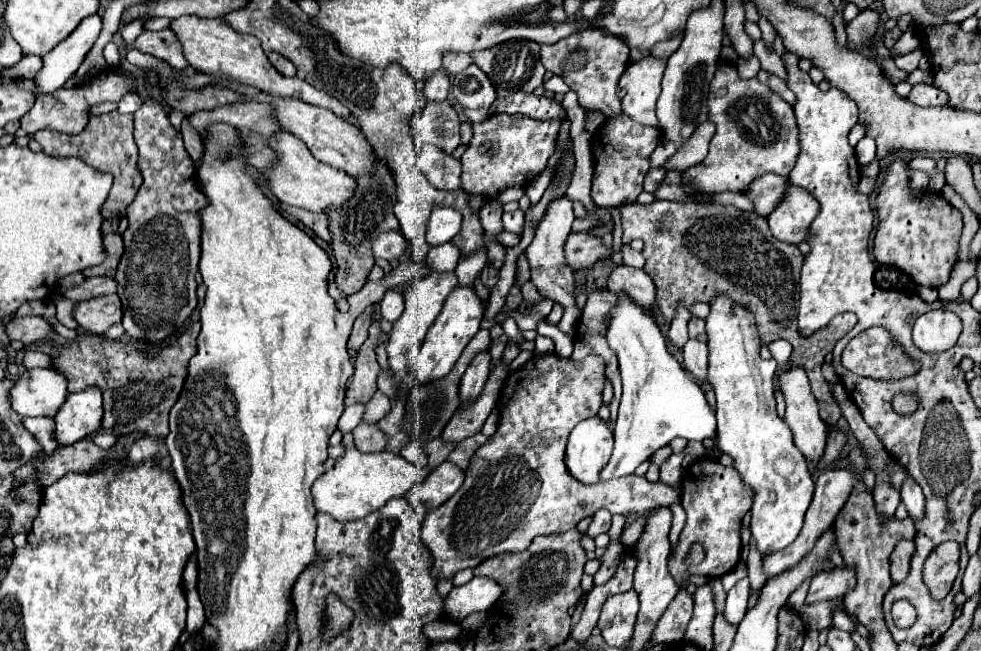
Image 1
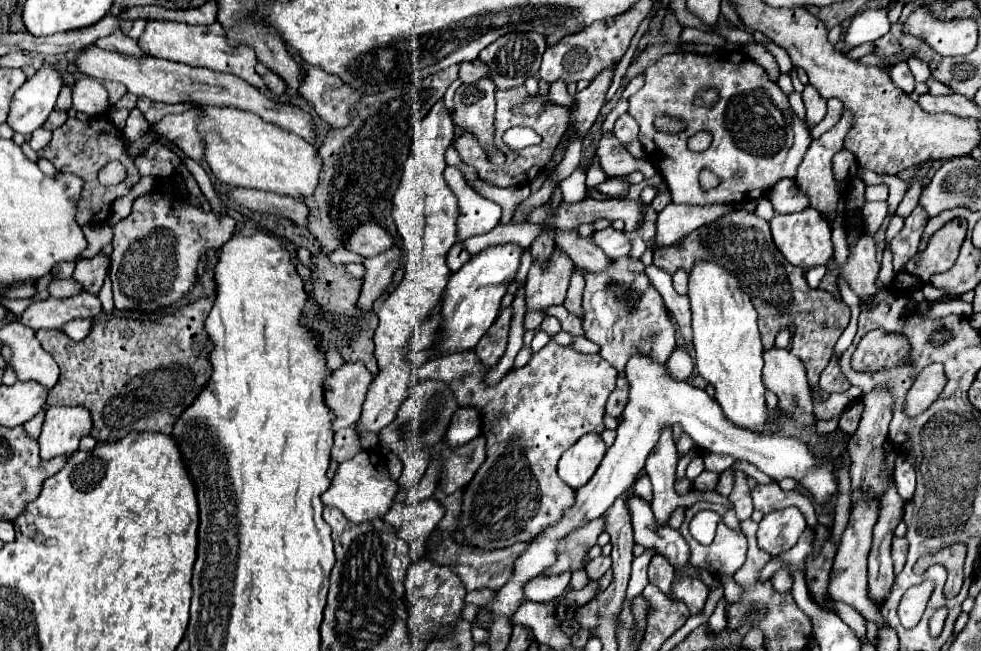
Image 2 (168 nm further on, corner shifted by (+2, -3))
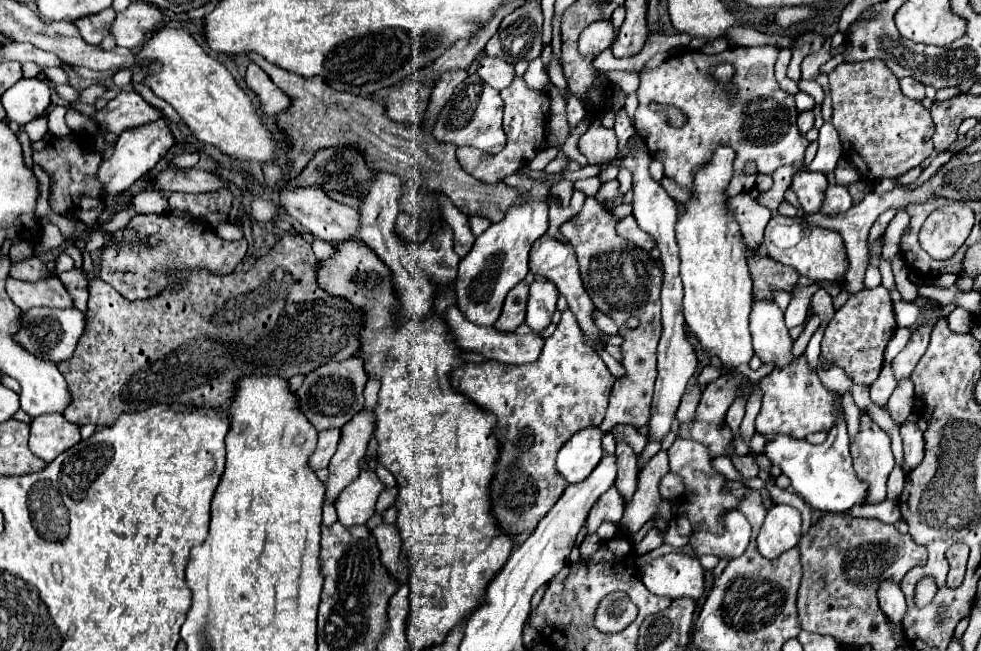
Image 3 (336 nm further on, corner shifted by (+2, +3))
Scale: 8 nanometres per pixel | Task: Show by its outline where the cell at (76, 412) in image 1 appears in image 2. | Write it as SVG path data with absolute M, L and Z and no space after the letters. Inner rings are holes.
M49 406L45 410L45 422L39 436L39 456L51 460L55 456L69 456L77 452L79 440L89 434L91 420L83 408Z

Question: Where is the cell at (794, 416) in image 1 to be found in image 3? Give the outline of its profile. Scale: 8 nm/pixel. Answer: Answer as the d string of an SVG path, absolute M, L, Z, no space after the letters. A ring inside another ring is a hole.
M755 300L749 328L753 336L753 350L763 364L773 364L775 368L781 368L797 360L797 356L791 352L793 340L783 322L783 312L775 302Z

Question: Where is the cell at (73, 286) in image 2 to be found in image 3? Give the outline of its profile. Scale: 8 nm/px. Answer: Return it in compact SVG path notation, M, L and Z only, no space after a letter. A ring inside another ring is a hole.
M37 256L27 258L15 266L11 266L11 278L17 280L27 280L27 282L37 282L37 280L45 280L49 276L57 276L55 272L51 272L45 262L41 262Z

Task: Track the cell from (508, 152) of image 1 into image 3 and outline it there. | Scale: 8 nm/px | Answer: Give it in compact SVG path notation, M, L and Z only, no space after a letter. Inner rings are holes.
M515 78L505 90L500 91L503 98L503 128L507 136L507 143L503 152L491 156L491 154L483 154L477 148L469 148L469 146L459 146L457 148L457 160L463 166L463 170L467 170L469 174L473 174L477 180L481 182L501 182L505 176L517 172L519 168L523 168L525 164L529 164L539 150L543 148L551 148L551 98L545 92L539 90L531 90L523 78Z

